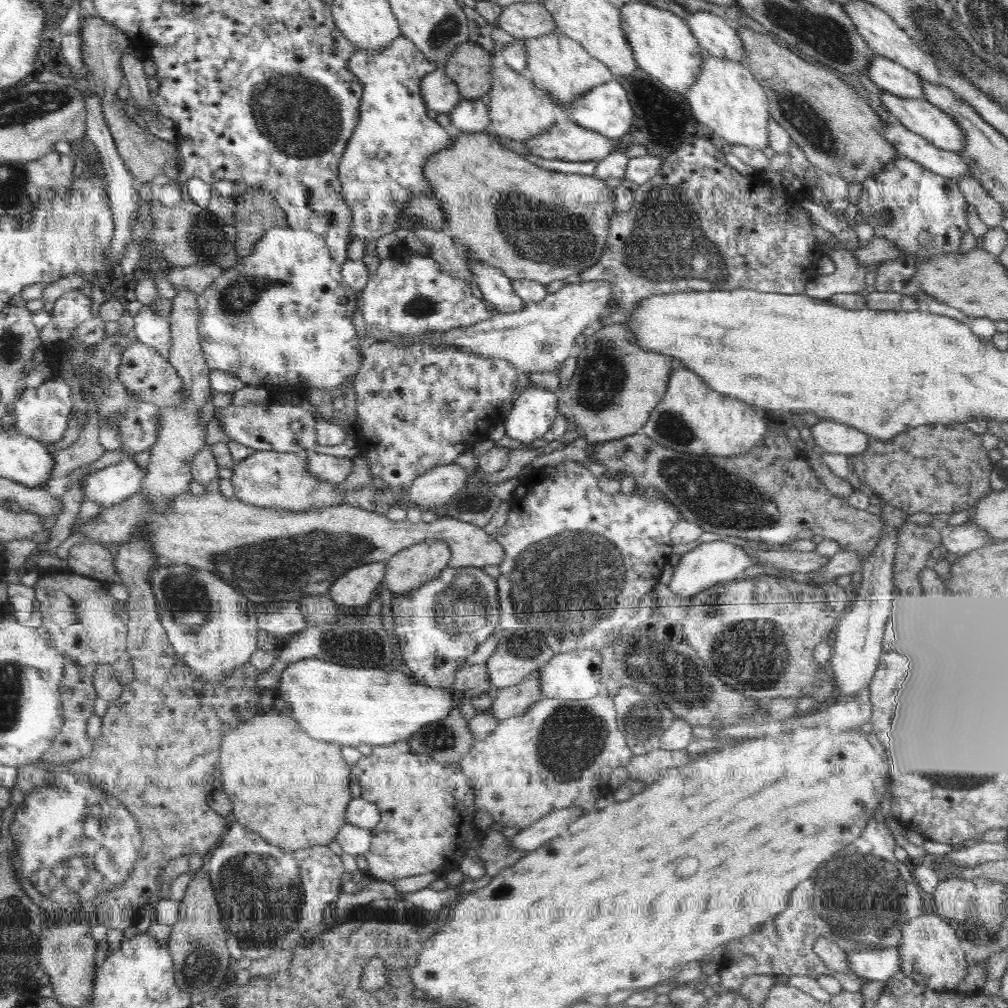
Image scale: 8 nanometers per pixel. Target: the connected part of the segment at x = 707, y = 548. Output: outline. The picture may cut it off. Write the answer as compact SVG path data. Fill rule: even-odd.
M713 539L703 542L682 556L680 563L674 568L668 586L679 601L692 600L692 596L708 590L709 587L741 578L742 573L750 566L756 566L756 561L743 551L742 546Z

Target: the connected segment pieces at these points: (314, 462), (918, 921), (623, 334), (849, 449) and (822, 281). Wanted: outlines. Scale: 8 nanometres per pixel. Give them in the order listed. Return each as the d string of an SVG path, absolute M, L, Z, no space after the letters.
M308 452L307 471L315 474L320 482L342 482L352 470L352 458L336 458L320 452Z
M935 912L917 916L904 923L901 939L896 947L899 950L900 974L934 991L953 992L964 977L968 976L969 970L964 959L966 942L956 937L953 923Z
M626 323L604 325L602 328L595 327L594 333L581 342L575 353L575 373L566 388L557 391L559 414L564 415L569 424L574 427L572 437L580 432L588 443L619 439L640 432L649 419L649 414L664 398L670 374L677 365L672 356L648 352L648 349L640 347L636 335L632 333L632 329Z
M821 419L809 429L815 444L821 446L825 452L857 455L864 453L868 446L869 435L838 421Z
M836 242L836 248L830 248L827 256L836 265L832 274L819 275L807 284L805 296L817 300L829 300L830 296L839 293L851 294L866 289L866 273L870 268L857 262L851 250Z

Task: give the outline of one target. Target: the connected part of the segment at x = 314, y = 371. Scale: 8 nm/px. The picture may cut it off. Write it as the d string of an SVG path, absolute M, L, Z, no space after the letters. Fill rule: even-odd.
M288 225L268 228L250 256L240 257L232 269L224 271L197 298L203 357L211 371L231 372L245 385L293 385L295 391L338 388L356 376L363 359L361 338L352 323L360 294L344 282L341 264L332 258L326 241L319 234ZM341 300L349 303L340 305Z

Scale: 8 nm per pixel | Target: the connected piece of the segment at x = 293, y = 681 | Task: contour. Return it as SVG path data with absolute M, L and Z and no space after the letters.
M305 658L283 669L276 682L275 697L288 702L292 718L314 740L342 746L371 744L374 747L404 741L427 724L447 717L450 709L458 706L455 693L414 679L406 671L351 667Z

